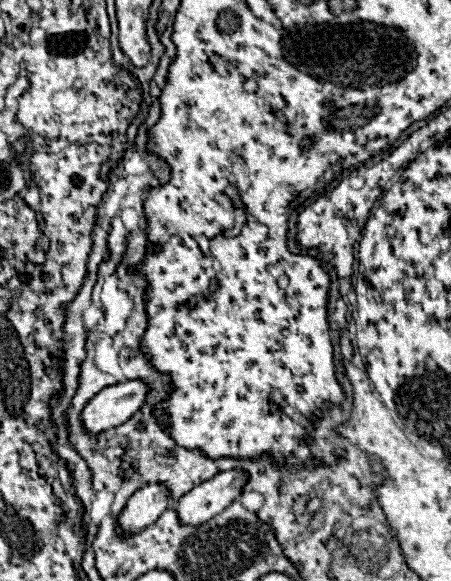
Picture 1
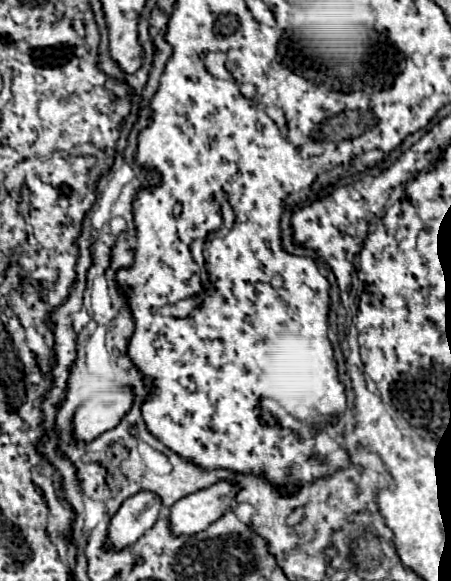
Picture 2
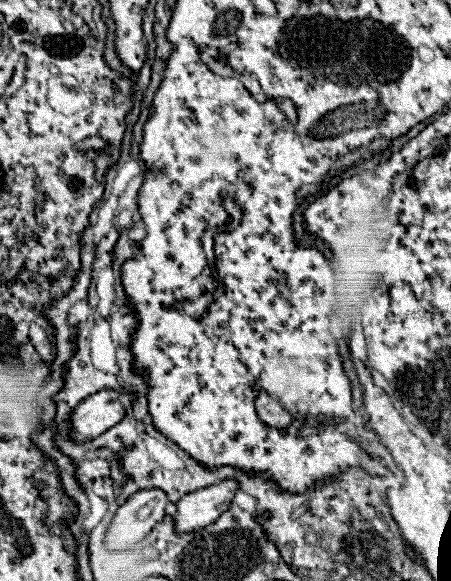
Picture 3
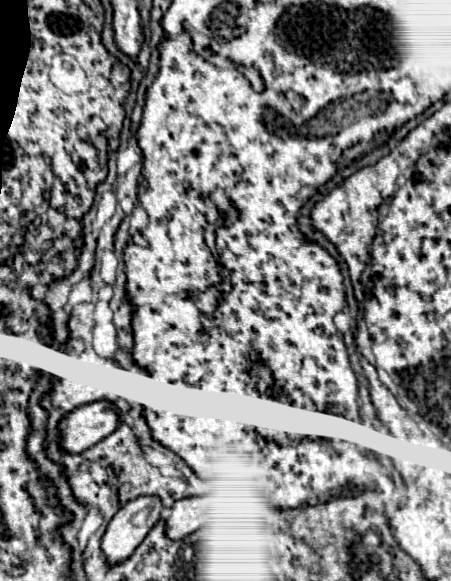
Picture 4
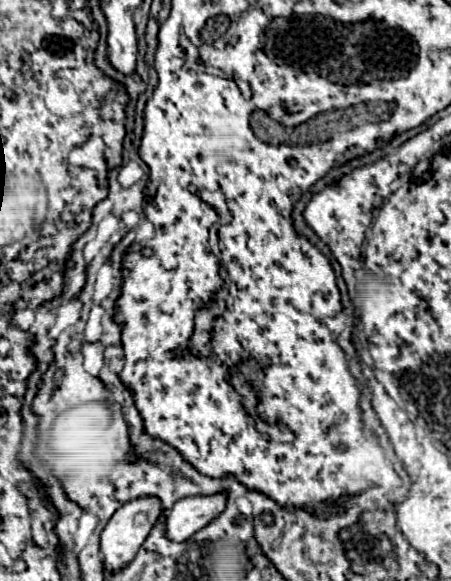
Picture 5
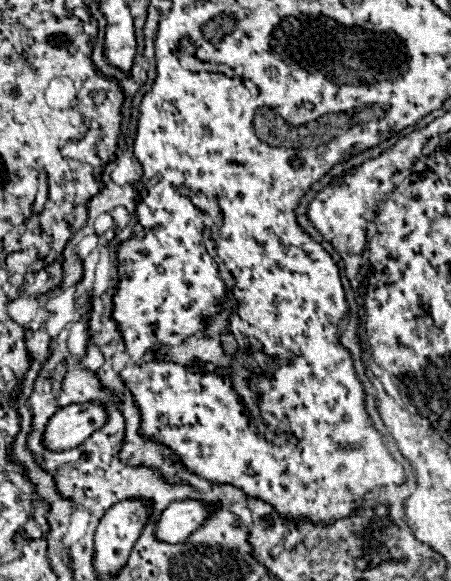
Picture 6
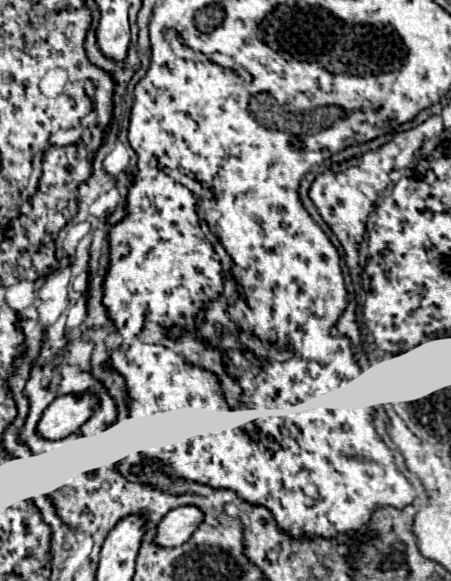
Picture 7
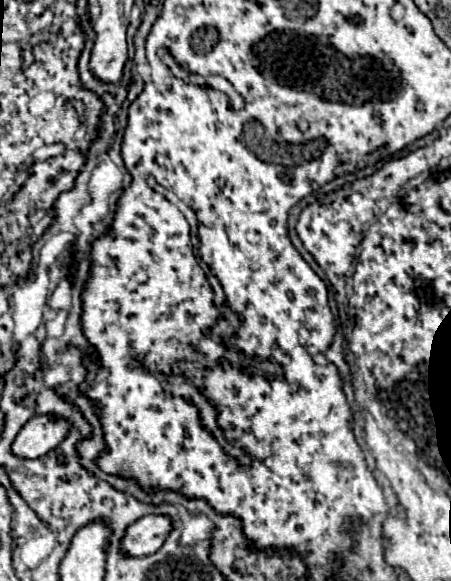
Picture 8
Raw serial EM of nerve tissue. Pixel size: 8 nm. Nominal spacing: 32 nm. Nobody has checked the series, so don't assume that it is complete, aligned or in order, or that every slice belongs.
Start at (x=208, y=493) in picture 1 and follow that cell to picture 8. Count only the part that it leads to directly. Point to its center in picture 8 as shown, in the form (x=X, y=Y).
(x=145, y=537)

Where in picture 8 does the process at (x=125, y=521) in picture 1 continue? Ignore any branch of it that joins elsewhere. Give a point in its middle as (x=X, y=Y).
(x=81, y=574)

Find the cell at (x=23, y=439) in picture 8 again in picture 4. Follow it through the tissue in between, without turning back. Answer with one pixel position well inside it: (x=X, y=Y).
(x=80, y=431)

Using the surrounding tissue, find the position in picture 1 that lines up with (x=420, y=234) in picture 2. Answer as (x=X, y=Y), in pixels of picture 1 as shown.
(x=418, y=211)

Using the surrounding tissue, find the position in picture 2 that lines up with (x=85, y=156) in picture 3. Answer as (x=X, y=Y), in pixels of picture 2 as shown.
(x=74, y=163)

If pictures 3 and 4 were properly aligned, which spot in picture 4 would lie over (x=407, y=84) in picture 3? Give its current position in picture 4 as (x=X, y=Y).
(x=406, y=71)

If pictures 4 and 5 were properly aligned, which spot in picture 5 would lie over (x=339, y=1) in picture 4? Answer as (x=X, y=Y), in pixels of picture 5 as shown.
(x=337, y=13)

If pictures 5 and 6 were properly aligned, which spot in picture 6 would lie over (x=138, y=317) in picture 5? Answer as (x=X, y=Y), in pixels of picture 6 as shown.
(x=139, y=316)

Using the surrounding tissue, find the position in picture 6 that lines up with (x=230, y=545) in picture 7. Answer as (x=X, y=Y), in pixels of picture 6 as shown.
(x=230, y=546)

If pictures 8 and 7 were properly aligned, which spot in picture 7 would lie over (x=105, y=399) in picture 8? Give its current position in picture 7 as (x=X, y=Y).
(x=122, y=374)

